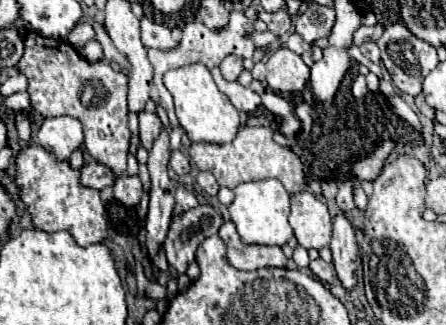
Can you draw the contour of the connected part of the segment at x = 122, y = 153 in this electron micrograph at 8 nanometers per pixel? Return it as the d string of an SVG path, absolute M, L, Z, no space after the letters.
M32 30L24 36L24 56L16 66L28 78L32 108L42 116L74 116L84 126L84 148L100 164L122 176L130 150L128 130L128 74L116 72L104 60L88 62L68 42L44 38Z

